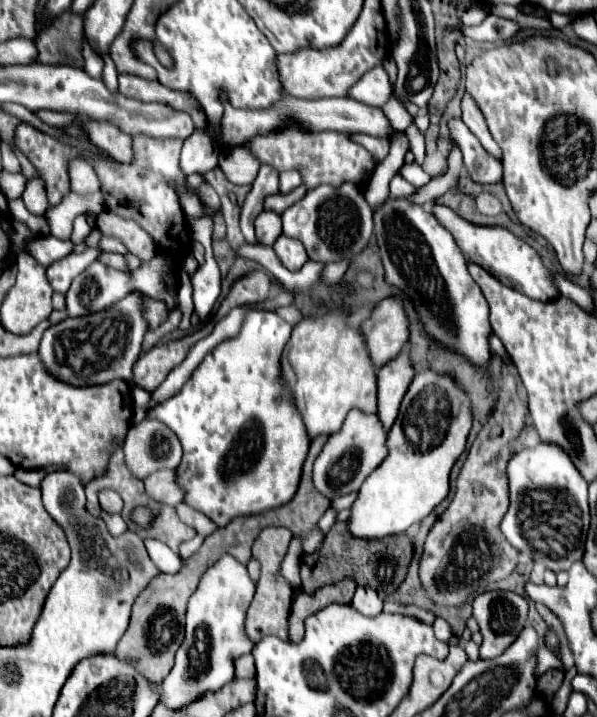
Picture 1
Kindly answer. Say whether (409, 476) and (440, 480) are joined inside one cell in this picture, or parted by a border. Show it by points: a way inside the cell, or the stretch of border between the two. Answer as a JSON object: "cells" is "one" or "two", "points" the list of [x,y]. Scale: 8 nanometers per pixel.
{"cells":"one","points":[[425,478]]}

